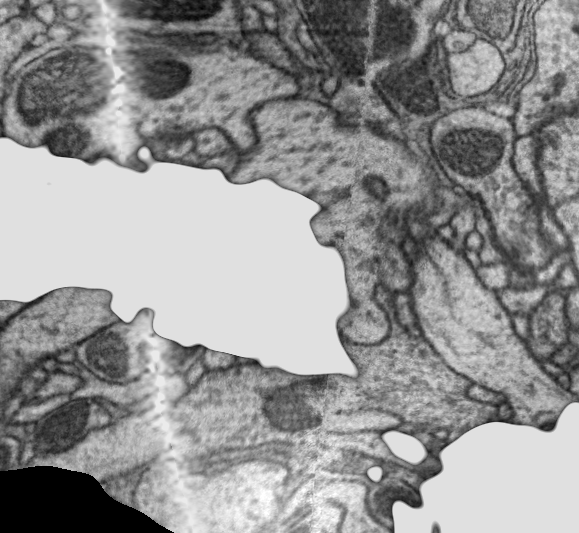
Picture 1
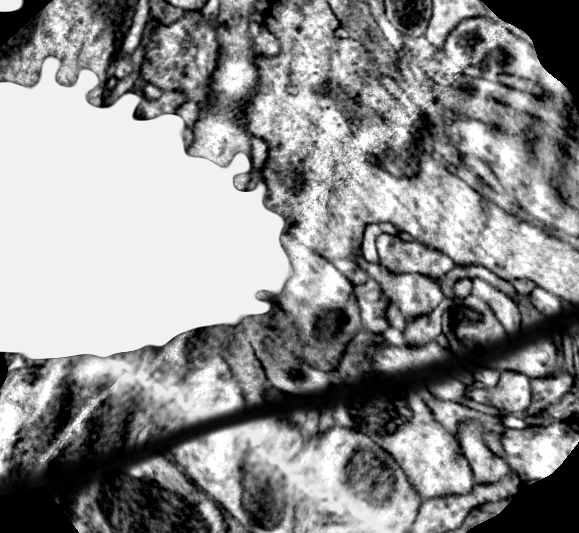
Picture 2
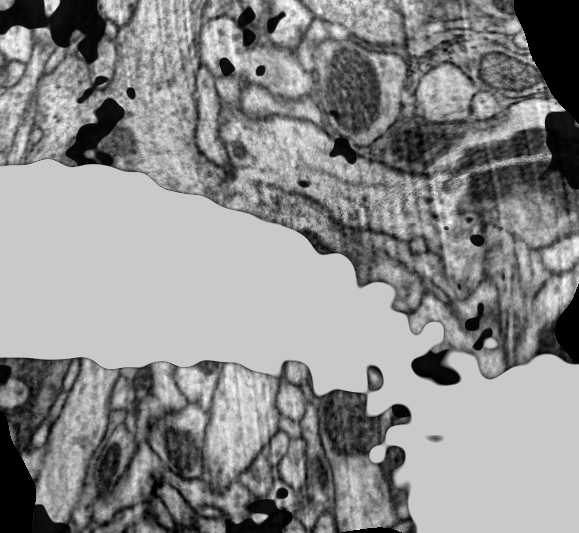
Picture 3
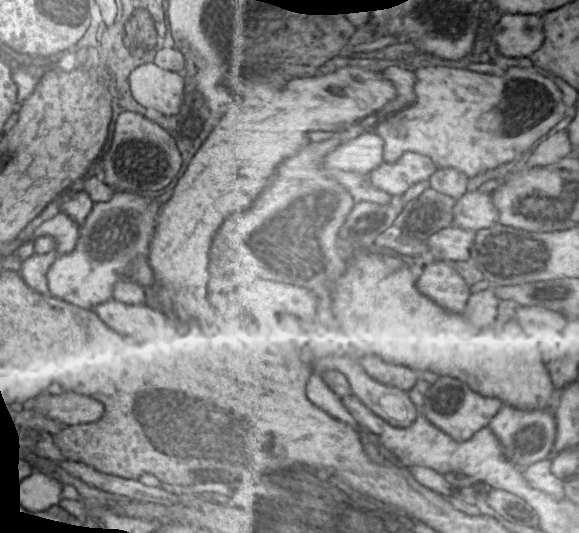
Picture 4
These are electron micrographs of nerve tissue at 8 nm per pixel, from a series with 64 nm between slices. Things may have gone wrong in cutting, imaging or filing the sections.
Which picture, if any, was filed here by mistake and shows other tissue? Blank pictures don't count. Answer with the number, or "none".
none

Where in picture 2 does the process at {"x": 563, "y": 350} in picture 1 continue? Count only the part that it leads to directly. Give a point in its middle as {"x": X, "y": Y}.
{"x": 162, "y": 10}

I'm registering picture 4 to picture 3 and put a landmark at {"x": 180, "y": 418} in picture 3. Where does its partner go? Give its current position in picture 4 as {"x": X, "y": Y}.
{"x": 496, "y": 438}

